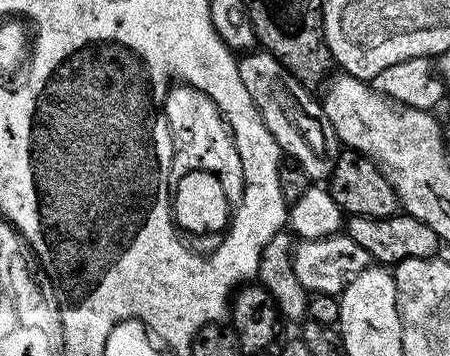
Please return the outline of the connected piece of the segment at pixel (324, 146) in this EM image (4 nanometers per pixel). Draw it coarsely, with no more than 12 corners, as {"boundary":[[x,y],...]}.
{"boundary":[[260,48],[237,67],[267,132],[310,180],[343,149],[325,107]]}

